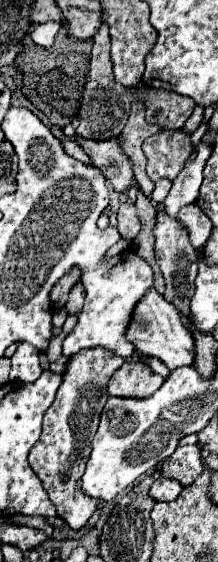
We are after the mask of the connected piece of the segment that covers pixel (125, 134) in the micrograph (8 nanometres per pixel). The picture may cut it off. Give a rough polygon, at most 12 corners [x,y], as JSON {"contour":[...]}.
{"contour":[[140,99],[132,103],[120,135],[134,163],[136,185],[150,197],[154,183],[144,173],[142,143],[160,127],[144,119]]}

